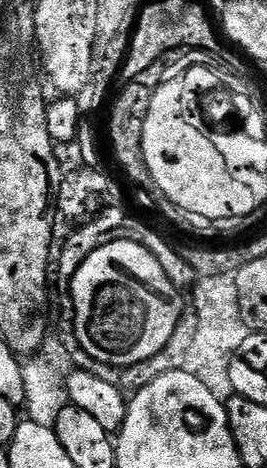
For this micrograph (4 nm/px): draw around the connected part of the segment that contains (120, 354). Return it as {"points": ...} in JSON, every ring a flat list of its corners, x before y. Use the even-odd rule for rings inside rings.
{"points":[[121,239,95,249,74,273,71,310,77,343,97,363,106,363,112,369,130,367,156,357,169,346,171,335,181,319,182,296,172,287,163,268,143,244]]}

